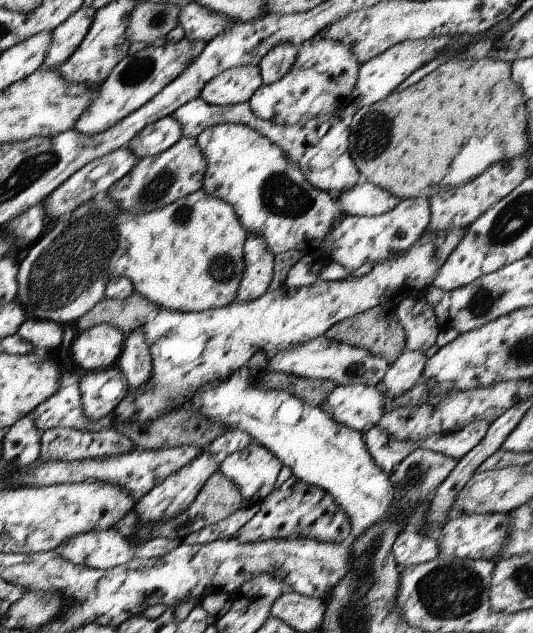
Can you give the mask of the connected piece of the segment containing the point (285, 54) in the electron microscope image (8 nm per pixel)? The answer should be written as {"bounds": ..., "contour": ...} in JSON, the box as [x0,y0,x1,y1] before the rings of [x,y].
{"bounds":[258,42,299,85],"contour":[[[287,42],[272,48],[258,66],[262,76],[262,84],[270,85],[283,78],[293,68],[299,49],[298,46]]]}

